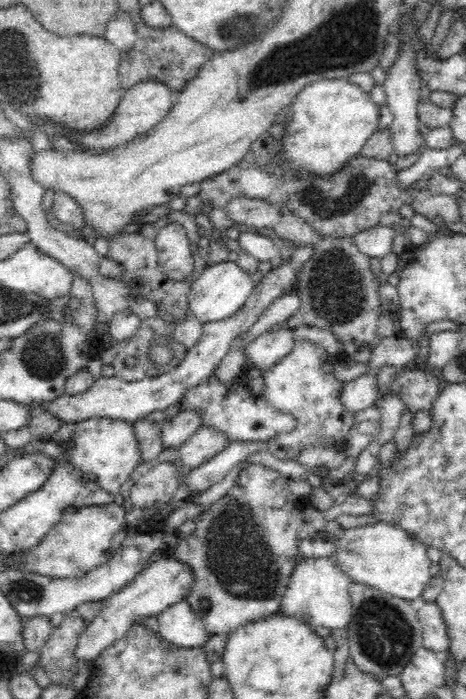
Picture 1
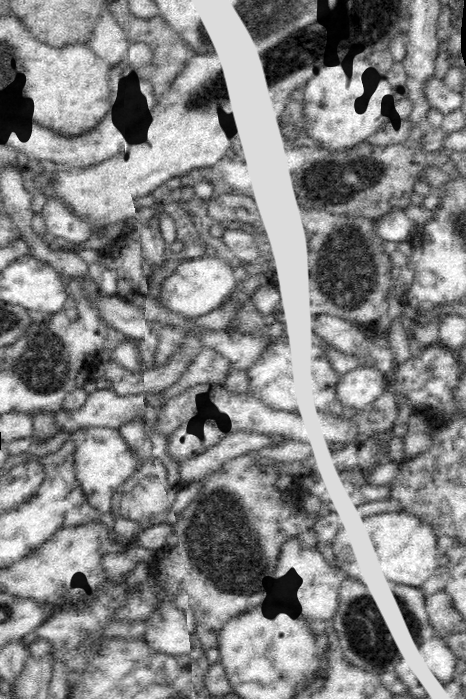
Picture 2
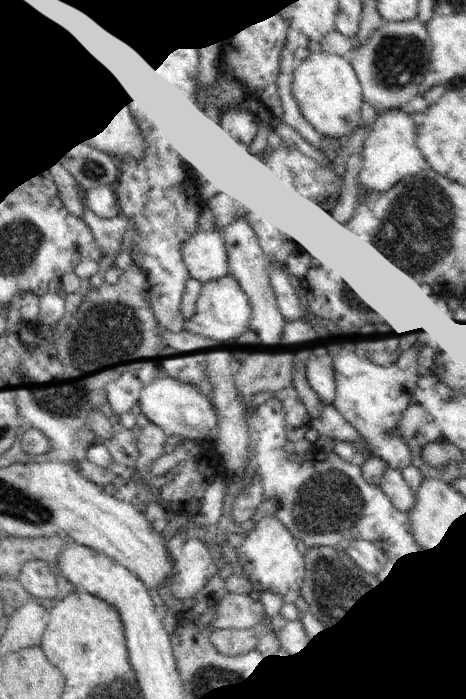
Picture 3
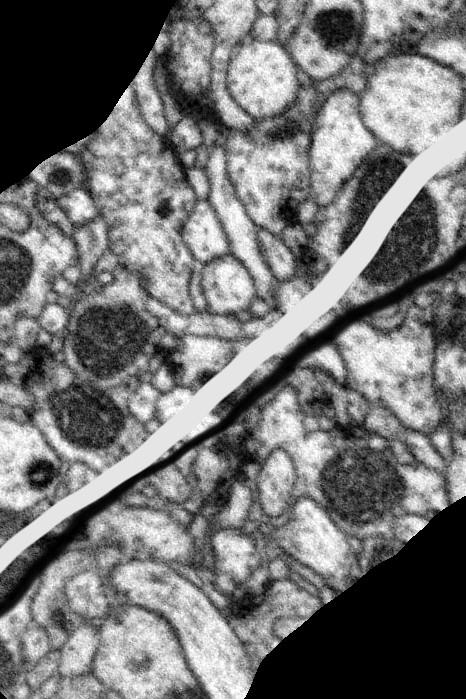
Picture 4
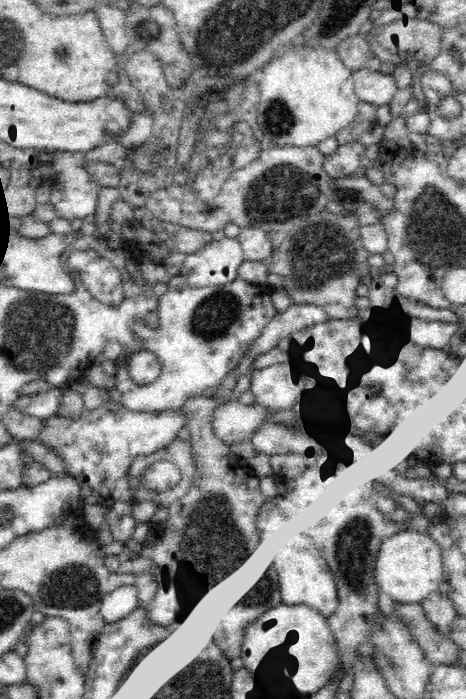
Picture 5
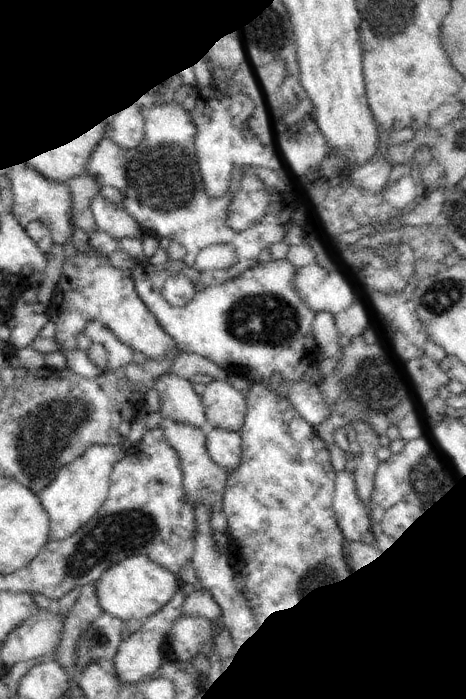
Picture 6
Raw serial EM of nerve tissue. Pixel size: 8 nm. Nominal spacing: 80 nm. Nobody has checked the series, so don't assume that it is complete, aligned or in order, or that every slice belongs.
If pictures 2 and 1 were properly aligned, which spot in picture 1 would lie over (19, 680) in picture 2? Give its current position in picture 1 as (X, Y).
(44, 662)

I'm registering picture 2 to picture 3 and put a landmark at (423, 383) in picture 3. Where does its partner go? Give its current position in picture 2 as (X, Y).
(82, 512)

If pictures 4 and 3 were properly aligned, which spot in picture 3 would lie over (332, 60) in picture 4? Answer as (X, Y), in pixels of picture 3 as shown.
(395, 89)

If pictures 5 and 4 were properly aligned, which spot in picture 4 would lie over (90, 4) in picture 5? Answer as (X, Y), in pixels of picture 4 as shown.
(83, 681)

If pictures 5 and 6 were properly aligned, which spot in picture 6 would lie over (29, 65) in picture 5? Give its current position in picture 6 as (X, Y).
(380, 50)

